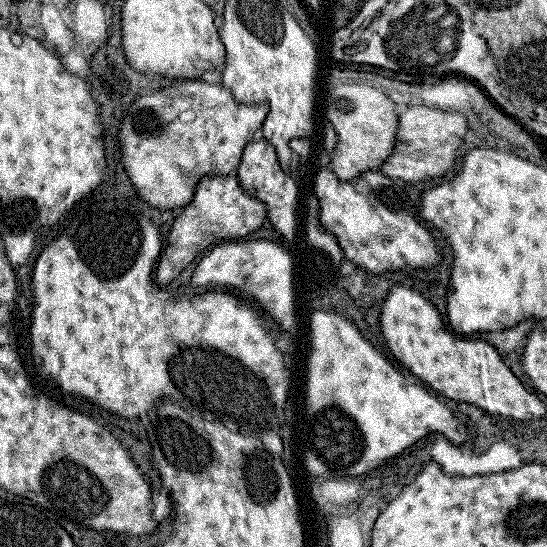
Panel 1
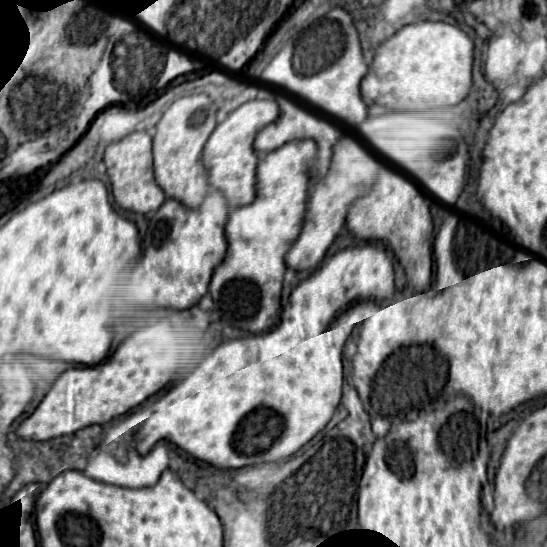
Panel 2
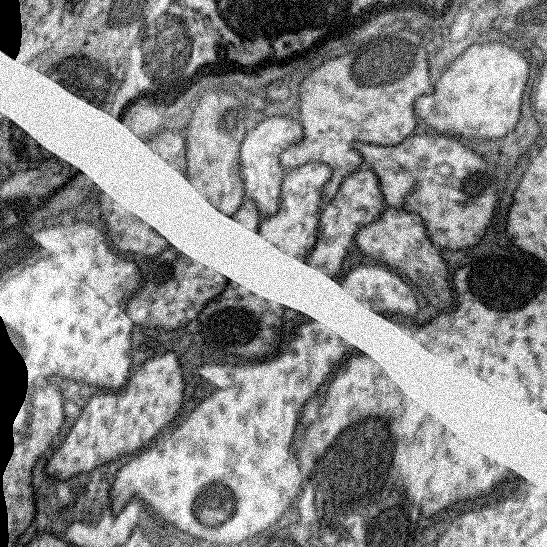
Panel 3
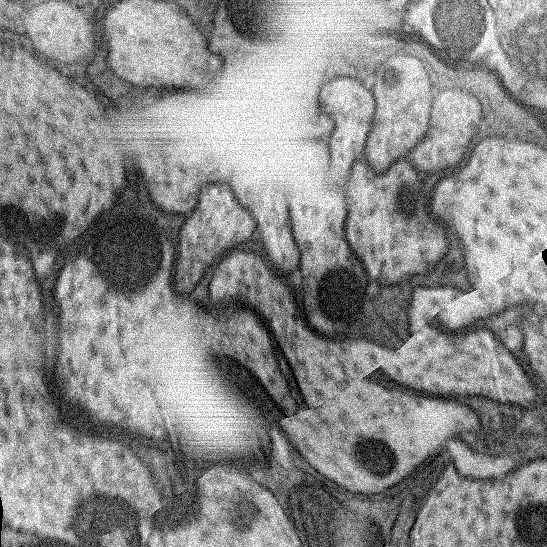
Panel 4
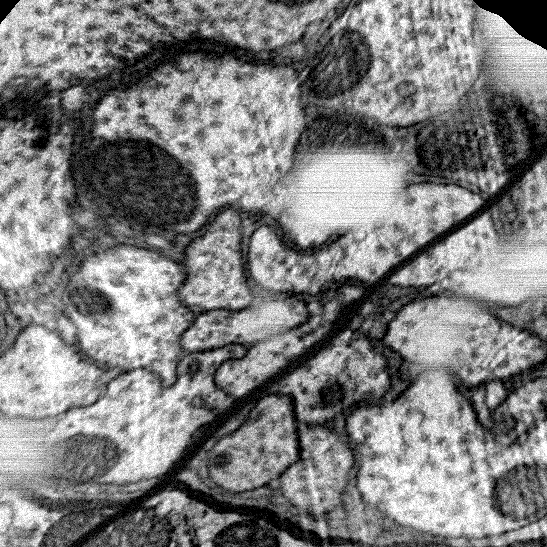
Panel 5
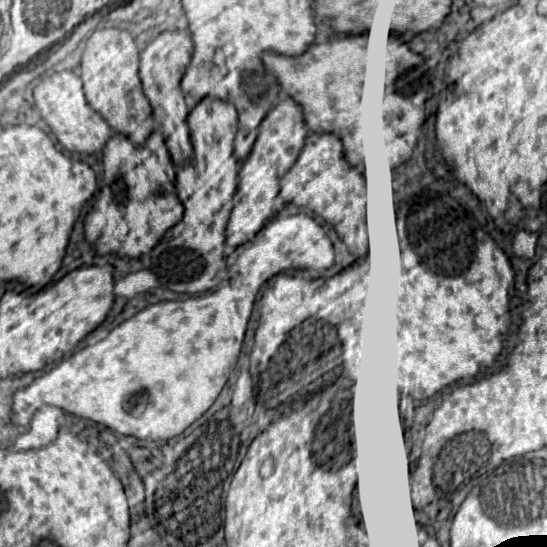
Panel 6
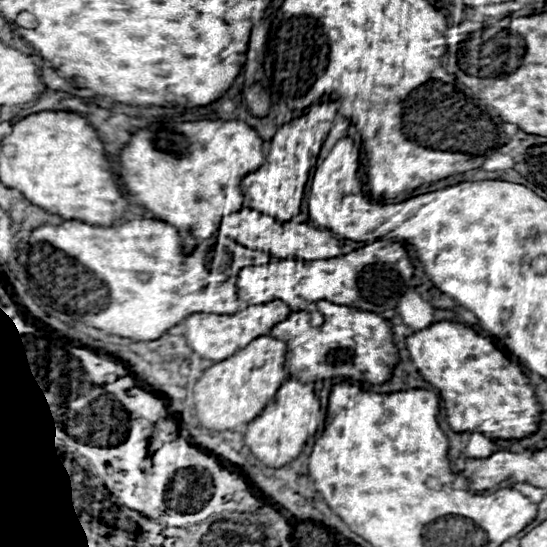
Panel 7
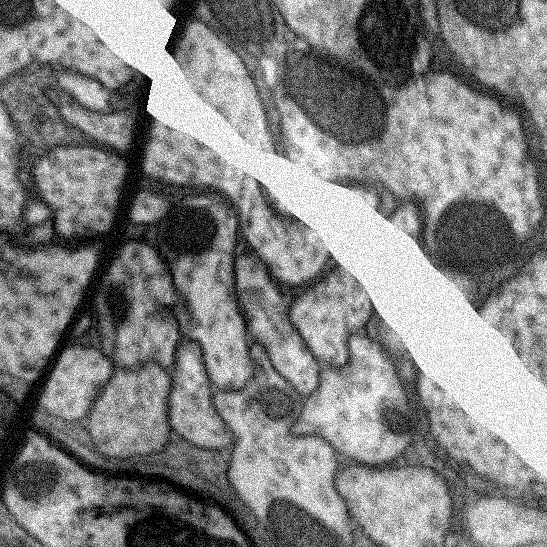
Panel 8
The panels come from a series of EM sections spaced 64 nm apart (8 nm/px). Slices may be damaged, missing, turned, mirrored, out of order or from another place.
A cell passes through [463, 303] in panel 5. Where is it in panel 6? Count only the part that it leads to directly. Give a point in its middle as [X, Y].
[26, 334]

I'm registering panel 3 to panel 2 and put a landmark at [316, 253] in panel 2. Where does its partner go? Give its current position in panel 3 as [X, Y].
[332, 262]

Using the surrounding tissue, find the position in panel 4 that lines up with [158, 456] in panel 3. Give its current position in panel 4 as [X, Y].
[422, 405]

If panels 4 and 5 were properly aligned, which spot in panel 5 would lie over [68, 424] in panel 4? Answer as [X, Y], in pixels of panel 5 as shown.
[204, 40]

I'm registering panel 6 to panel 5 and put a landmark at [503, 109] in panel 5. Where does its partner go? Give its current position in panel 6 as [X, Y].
[193, 530]

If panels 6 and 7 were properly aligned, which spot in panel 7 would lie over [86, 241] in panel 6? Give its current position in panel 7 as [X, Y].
[393, 376]

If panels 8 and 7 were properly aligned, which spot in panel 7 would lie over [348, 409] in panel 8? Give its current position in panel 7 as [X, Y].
[200, 189]

